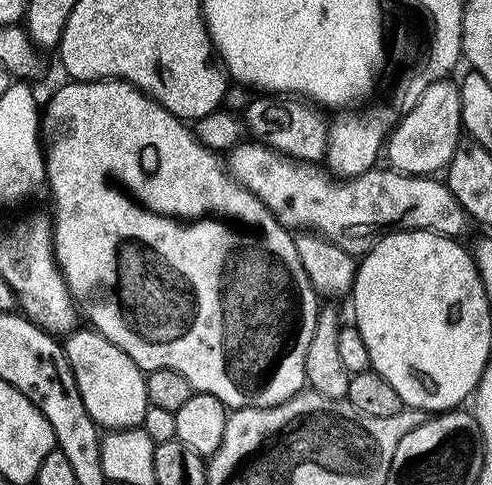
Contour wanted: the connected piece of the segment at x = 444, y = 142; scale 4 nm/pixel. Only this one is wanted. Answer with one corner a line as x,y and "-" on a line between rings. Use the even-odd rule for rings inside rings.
452,79
430,83
430,87
426,87
426,91
422,91
422,99
418,99
412,109
407,110
403,116
404,118
400,117
395,122
394,128
387,136
387,164
395,169
397,173
406,173
409,175
439,174
450,163
455,147
462,138
462,126
460,124
460,120
462,119
462,103
460,102
459,84

